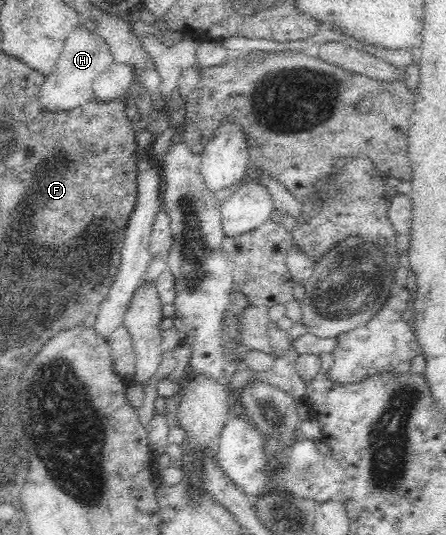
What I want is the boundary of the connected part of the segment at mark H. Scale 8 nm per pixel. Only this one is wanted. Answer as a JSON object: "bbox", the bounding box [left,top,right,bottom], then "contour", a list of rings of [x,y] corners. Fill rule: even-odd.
{"bbox":[38,27,113,112],"contour":[[[85,27],[75,28],[69,32],[55,69],[44,78],[38,100],[43,112],[66,112],[93,100],[93,82],[111,64],[113,58],[107,42],[97,34],[89,32]]]}

